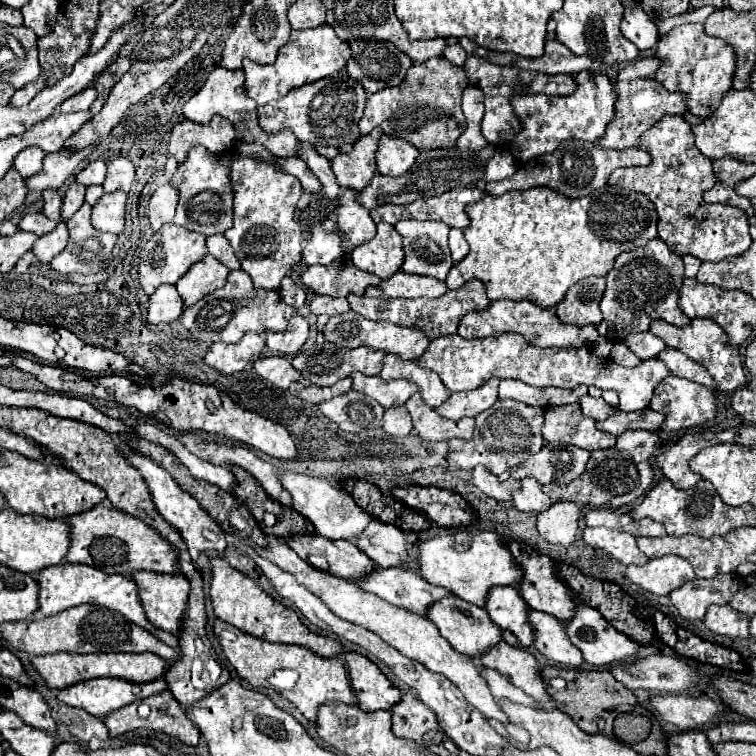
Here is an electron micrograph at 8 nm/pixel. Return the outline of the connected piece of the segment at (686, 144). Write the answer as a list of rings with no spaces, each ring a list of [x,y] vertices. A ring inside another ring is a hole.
[[[679,115],[663,117],[657,125],[643,133],[641,147],[649,149],[651,163],[647,167],[617,169],[609,177],[609,185],[637,189],[655,203],[659,213],[659,237],[679,255],[693,255],[699,261],[721,261],[744,253],[751,245],[749,221],[743,209],[731,205],[711,205],[703,201],[703,189],[716,182],[711,159],[705,157],[695,141],[691,125]]]

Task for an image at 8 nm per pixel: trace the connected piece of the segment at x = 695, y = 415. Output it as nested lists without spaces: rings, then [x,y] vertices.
[[[665,377],[665,381],[661,381],[661,385],[655,389],[649,407],[665,415],[665,421],[659,427],[659,431],[663,431],[663,433],[699,427],[705,421],[715,419],[715,413],[717,413],[715,393],[709,387],[699,385],[695,381],[689,381],[689,379],[679,379],[679,377]]]

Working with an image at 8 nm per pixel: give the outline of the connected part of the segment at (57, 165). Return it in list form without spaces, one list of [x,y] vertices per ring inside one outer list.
[[[61,149],[59,153],[47,153],[43,159],[43,169],[33,177],[25,179],[25,187],[33,193],[59,189],[75,173],[77,165],[91,155],[91,151],[93,149],[87,149],[85,153],[65,153],[65,149]]]

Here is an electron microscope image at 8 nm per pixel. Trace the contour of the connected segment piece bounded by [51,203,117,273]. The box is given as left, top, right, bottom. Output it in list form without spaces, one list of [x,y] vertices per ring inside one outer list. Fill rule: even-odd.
[[[83,203],[81,209],[67,221],[69,227],[69,243],[65,247],[65,251],[61,251],[57,257],[51,259],[51,267],[59,273],[83,273],[83,271],[91,271],[93,263],[101,261],[101,255],[109,255],[113,245],[115,245],[115,235],[111,233],[101,233],[91,225],[91,205]]]

